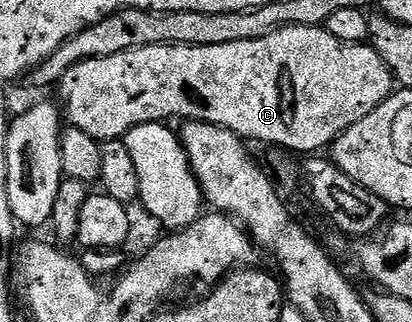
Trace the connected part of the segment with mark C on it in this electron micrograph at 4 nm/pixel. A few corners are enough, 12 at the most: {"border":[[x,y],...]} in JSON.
{"border":[[324,27],[71,67],[101,141],[209,123],[320,153],[393,94]]}

